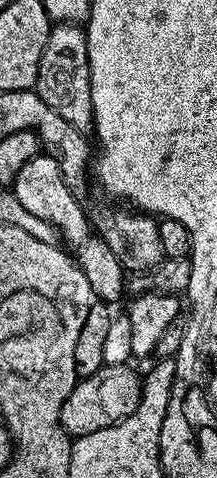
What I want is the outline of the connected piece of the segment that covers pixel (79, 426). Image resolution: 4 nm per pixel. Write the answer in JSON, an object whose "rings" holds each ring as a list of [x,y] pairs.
{"rings":[[[108,364],[97,374],[82,377],[69,394],[65,406],[61,410],[61,418],[67,435],[78,438],[85,434],[93,434],[97,430],[105,430],[133,414],[137,410],[139,400],[143,397],[143,381],[140,373],[135,373],[127,364]]]}

